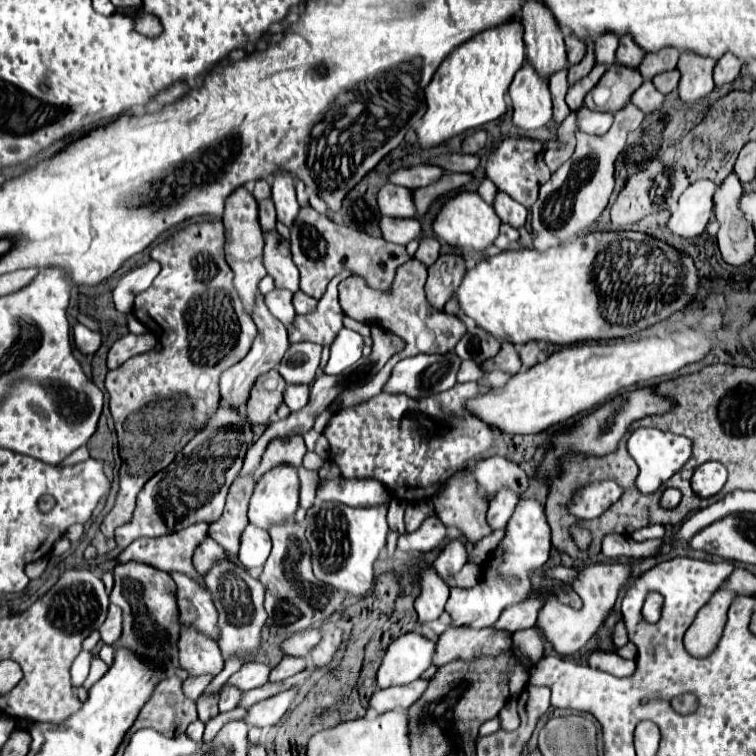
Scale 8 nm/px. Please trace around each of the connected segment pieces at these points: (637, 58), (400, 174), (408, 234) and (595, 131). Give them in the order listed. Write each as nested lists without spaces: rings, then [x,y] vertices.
[[[621,35],[619,47],[617,47],[617,61],[627,67],[639,67],[643,57],[645,57],[645,51],[639,45],[635,45],[635,41],[629,35]]]
[[[413,165],[413,167],[401,167],[389,175],[389,183],[401,185],[407,189],[417,189],[431,185],[443,175],[443,169],[431,167],[431,165]]]
[[[381,217],[381,233],[385,241],[407,245],[421,233],[421,225],[417,219],[395,219],[395,217]]]
[[[585,105],[581,109],[575,111],[577,113],[577,129],[583,133],[591,133],[591,135],[601,135],[605,133],[611,123],[613,123],[613,115],[611,113],[601,113],[601,111],[591,111]]]

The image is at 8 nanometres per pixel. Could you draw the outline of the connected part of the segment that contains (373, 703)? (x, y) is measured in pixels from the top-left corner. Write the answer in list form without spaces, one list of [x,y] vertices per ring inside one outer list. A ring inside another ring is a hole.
[[[417,679],[409,685],[393,687],[393,689],[379,689],[369,699],[369,709],[375,713],[387,713],[393,709],[409,709],[425,691],[427,679]]]

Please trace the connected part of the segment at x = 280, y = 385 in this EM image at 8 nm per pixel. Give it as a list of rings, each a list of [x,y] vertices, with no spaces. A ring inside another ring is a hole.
[[[277,371],[263,373],[261,377],[257,377],[257,381],[249,393],[249,401],[247,401],[247,409],[245,409],[247,419],[251,423],[267,423],[269,417],[281,405],[285,387],[287,387],[287,383],[283,381],[283,377]]]

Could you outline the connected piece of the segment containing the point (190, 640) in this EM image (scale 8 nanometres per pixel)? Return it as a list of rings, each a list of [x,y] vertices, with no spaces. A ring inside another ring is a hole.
[[[191,625],[181,627],[179,663],[189,675],[217,675],[223,669],[223,657],[217,643]]]

